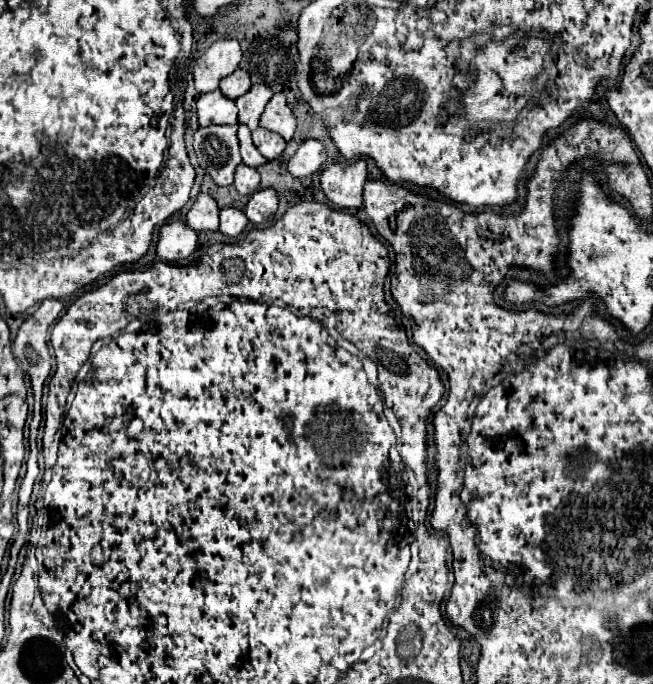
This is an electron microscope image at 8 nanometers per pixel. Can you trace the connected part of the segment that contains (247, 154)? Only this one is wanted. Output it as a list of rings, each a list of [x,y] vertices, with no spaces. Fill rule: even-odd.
[[[240,124],[240,130],[238,130],[238,140],[240,140],[240,152],[242,152],[242,162],[248,164],[248,166],[262,166],[266,164],[268,160],[264,160],[264,156],[256,150],[256,146],[252,144],[252,138],[250,138],[250,130]]]

